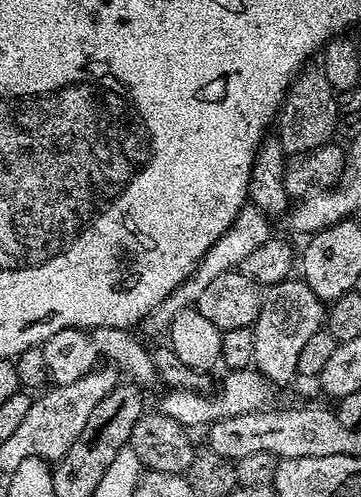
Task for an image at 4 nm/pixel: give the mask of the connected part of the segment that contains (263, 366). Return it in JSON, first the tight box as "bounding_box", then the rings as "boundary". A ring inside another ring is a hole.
{"bounding_box":[252,278,326,386],"boundary":[[[290,278],[268,285],[263,292],[259,318],[252,326],[255,338],[253,364],[257,371],[273,386],[294,379],[297,376],[299,354],[307,338],[322,331],[326,320],[326,305],[313,293],[311,286],[305,284],[304,279]]]}

